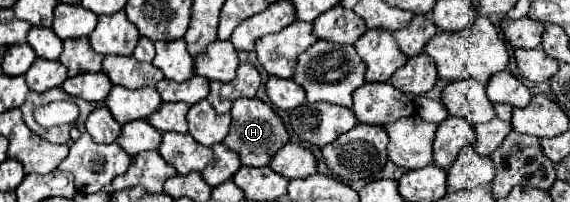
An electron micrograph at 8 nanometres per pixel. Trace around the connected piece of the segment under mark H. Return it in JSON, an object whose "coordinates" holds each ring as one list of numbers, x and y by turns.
{"coordinates":[[237,98,231,108,231,118,233,118,231,130,223,144,239,154,243,166,251,168,267,166,273,160,273,156,289,142,289,132,279,114,259,98]]}

